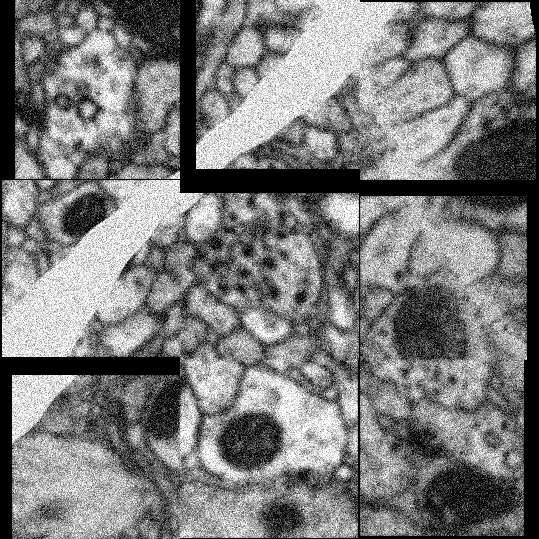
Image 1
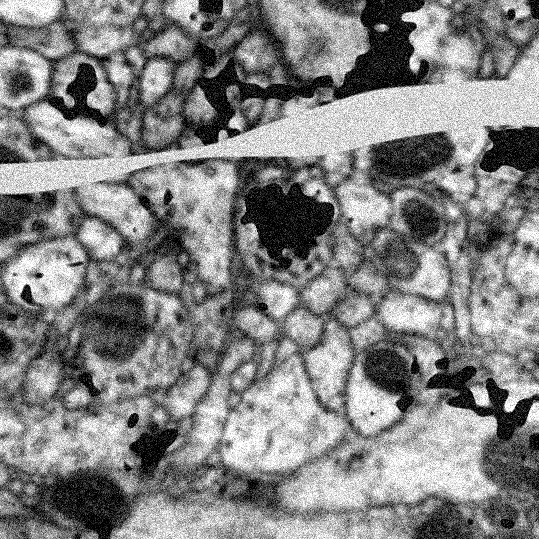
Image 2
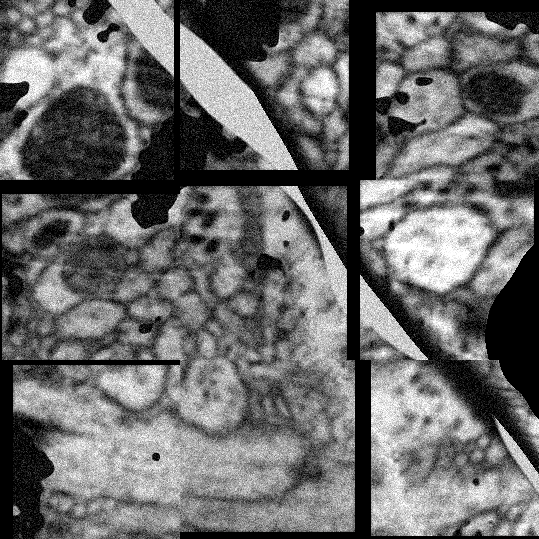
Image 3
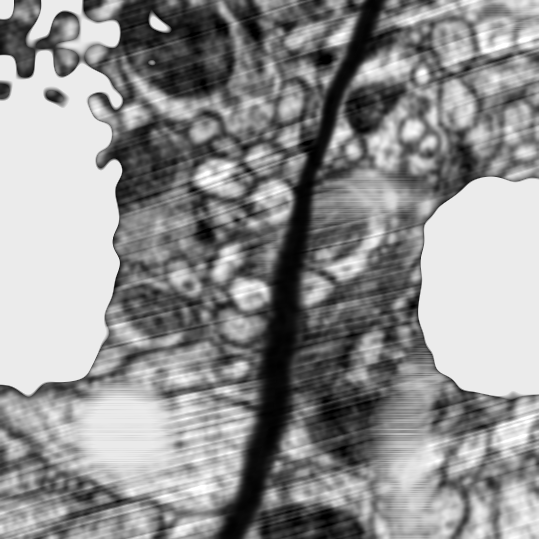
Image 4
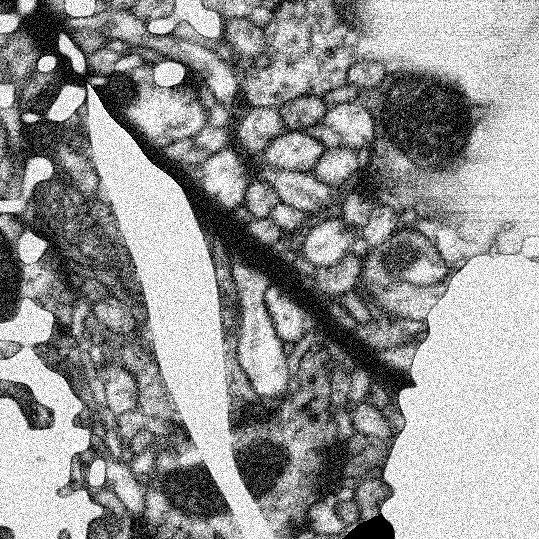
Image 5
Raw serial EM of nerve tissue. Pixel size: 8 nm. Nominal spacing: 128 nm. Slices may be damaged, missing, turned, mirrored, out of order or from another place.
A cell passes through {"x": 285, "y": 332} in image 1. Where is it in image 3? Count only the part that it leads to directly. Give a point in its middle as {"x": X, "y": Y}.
{"x": 229, "y": 279}

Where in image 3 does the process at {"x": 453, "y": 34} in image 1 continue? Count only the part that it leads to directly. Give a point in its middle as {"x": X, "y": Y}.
{"x": 472, "y": 48}

